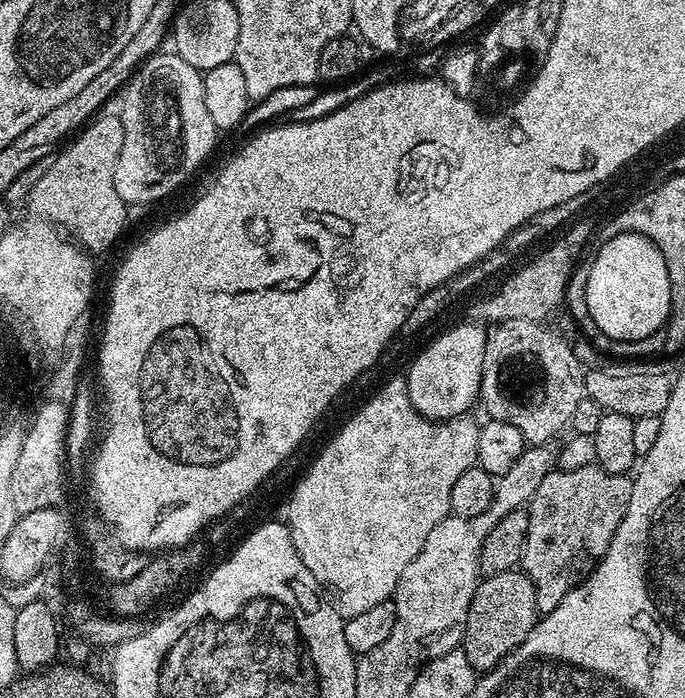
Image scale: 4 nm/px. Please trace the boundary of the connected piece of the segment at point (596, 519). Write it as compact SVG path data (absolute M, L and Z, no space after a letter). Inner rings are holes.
M595 463L582 466L582 470L554 470L542 478L538 490L534 490L534 498L529 500L526 511L530 518L530 530L526 534L526 546L522 550L519 567L534 582L534 598L536 611L543 614L554 610L570 590L574 590L584 582L596 569L596 563L604 557L622 518L626 514L626 506L630 506L633 477L628 474L610 474Z

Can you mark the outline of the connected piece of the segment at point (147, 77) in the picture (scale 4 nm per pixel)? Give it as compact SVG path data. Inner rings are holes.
M164 50L149 56L135 72L132 79L119 93L120 109L118 115L122 122L122 150L114 166L114 190L129 206L152 204L164 200L171 192L176 192L196 172L196 167L207 158L216 144L218 130L206 111L204 77L200 69L190 66L181 56Z

